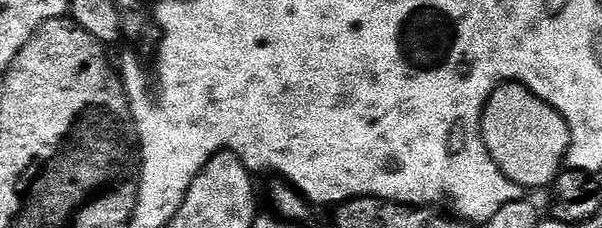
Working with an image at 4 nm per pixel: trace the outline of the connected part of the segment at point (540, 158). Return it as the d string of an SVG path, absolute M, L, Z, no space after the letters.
M501 82L492 89L484 103L480 133L498 170L521 189L547 189L556 183L556 176L562 171L568 154L568 123L558 110L551 108L542 97L535 96L522 82Z

